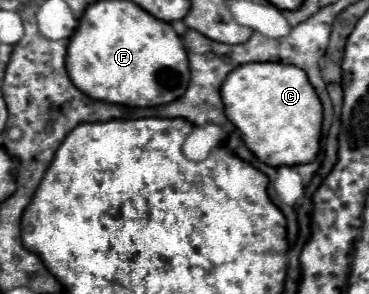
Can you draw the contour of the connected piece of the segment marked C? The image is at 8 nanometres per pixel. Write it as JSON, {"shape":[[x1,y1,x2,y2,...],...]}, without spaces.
{"shape":[[246,63,224,81,222,101,226,117,240,131,244,145,266,165,302,165,316,159,322,133,322,105,306,73,284,63]]}

